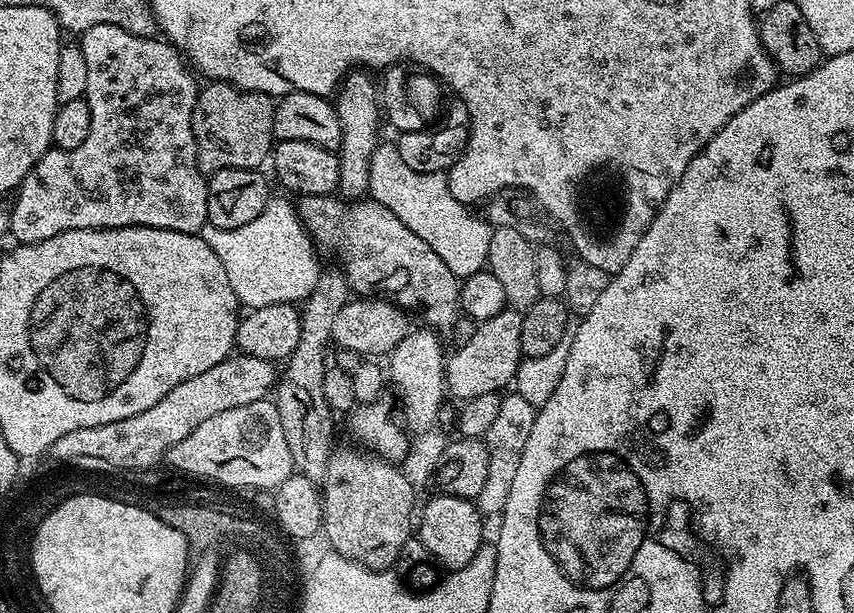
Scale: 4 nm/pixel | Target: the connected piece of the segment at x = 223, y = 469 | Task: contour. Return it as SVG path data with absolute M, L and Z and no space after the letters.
M265 398L258 402L250 402L246 406L234 406L234 410L222 410L222 414L214 414L214 418L206 418L202 426L190 430L182 442L170 446L166 453L166 463L180 472L185 472L188 478L208 478L227 480L234 484L275 484L284 480L288 468L292 464L290 448L287 446L286 435L279 421L279 412L271 399Z

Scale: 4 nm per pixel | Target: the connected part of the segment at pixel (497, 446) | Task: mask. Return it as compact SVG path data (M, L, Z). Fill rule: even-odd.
M519 394L504 396L498 410L494 414L494 422L490 422L490 430L482 437L488 451L489 465L486 466L486 482L482 485L482 494L475 498L475 505L485 517L495 517L503 512L506 497L510 495L510 485L514 483L514 474L518 471L518 462L522 458L522 450L526 446L526 438L530 438L530 426L534 426L537 405L526 402Z

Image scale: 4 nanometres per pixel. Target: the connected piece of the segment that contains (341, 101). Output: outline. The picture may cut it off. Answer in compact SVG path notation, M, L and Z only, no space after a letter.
M356 70L341 81L334 100L336 116L340 124L339 155L339 193L349 199L357 199L367 193L369 184L369 159L378 143L378 114L380 102L378 88L367 77L367 73Z

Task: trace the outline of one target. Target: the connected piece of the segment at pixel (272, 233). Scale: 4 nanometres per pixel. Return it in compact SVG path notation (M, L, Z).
M269 199L262 214L254 222L246 222L246 226L234 230L208 226L202 235L226 266L226 278L230 278L230 286L234 286L234 294L245 309L304 302L318 284L321 261L295 207L284 200Z

